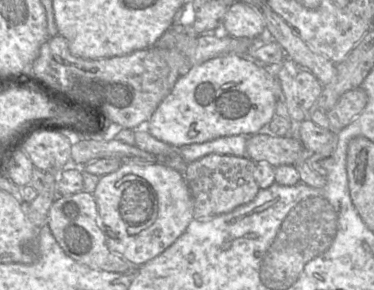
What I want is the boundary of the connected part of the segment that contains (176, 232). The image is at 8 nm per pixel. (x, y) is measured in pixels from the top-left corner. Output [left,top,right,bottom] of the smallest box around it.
[92,162,194,265]

